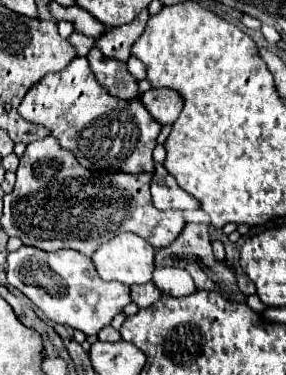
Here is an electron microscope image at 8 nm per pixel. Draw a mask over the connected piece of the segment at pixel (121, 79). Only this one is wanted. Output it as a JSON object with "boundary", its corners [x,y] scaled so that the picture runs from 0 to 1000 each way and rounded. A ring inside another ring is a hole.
{"boundary":[[[339,125],[315,133],[304,155],[339,219],[374,235],[381,251],[430,267],[479,267],[493,256],[479,213],[444,187],[444,165],[367,155]]]}

